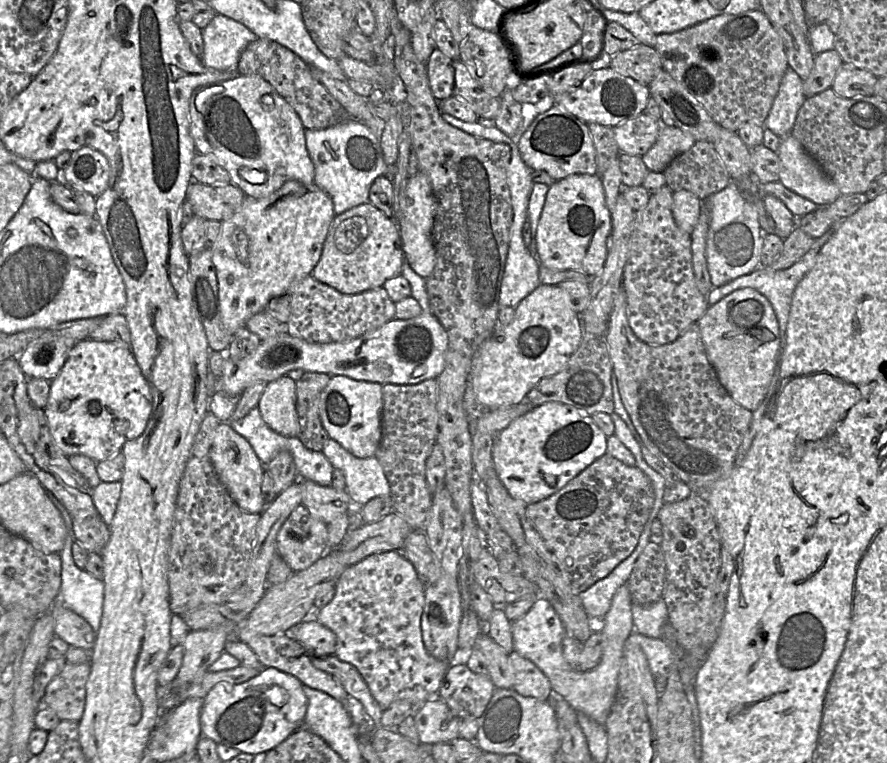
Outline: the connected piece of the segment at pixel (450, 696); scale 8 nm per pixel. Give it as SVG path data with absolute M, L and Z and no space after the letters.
M463 662L452 663L436 697L460 719L478 719L495 691L486 675L473 673Z

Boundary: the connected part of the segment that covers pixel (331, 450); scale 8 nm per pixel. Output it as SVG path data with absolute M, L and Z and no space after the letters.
M333 439L326 441L322 453L334 469L343 471L345 491L354 507L361 507L374 497L390 495L388 480L375 456L358 458Z

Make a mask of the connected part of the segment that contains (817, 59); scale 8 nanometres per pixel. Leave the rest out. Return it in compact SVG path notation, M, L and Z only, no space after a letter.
M835 49L815 55L811 73L803 81L804 95L811 97L830 88L842 64L843 60Z

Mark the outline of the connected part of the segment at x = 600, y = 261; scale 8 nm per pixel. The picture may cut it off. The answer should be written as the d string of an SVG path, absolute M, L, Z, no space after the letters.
M574 174L549 186L535 236L542 266L552 270L577 270L589 277L602 271L608 255L612 224L600 176Z

